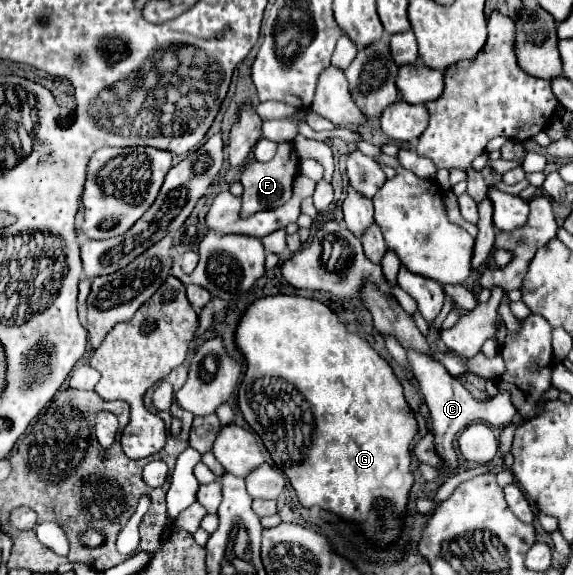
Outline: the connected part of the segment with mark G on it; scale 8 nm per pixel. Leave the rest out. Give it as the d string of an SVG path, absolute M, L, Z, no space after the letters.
M268 295L268 297L260 297L256 299L252 305L246 307L244 315L238 321L236 333L234 333L234 345L236 349L244 355L246 359L246 371L242 377L242 383L238 387L238 405L242 409L244 419L248 421L248 425L254 429L254 433L260 435L264 447L268 449L270 457L274 459L274 463L288 475L292 487L298 493L298 499L304 507L322 507L328 509L344 519L356 521L364 533L368 533L380 547L390 545L394 539L398 539L400 535L400 521L404 517L406 511L406 499L408 499L408 491L412 485L412 473L410 473L410 453L408 447L416 435L416 419L414 413L410 411L402 387L396 379L396 375L392 373L390 365L356 333L346 331L346 325L334 315L334 311L330 307L326 307L324 303L316 301L316 299L306 299L306 297L296 297L296 295Z

